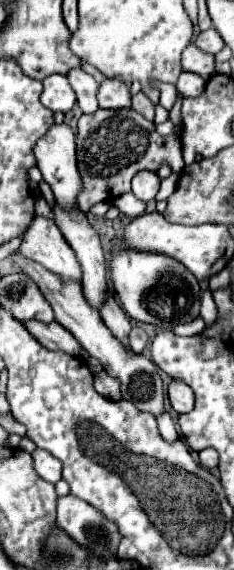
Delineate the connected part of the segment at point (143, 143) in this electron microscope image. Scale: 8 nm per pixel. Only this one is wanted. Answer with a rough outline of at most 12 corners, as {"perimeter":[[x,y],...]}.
{"perimeter":[[134,109],[82,115],[76,133],[86,213],[128,193],[168,161],[178,135],[158,135]]}

